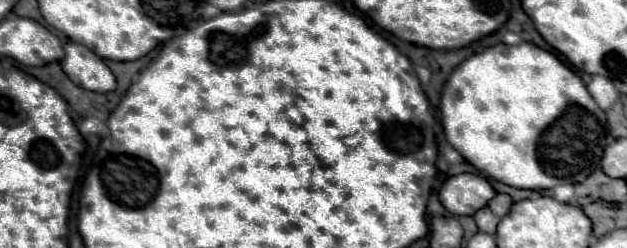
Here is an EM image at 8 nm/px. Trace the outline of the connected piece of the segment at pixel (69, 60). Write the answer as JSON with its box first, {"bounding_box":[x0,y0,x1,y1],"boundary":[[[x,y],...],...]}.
{"bounding_box":[62,42,116,92],"boundary":[[[68,42],[64,46],[64,52],[66,56],[62,60],[62,68],[74,84],[94,92],[112,92],[116,88],[114,74],[92,50],[82,44]]]}

